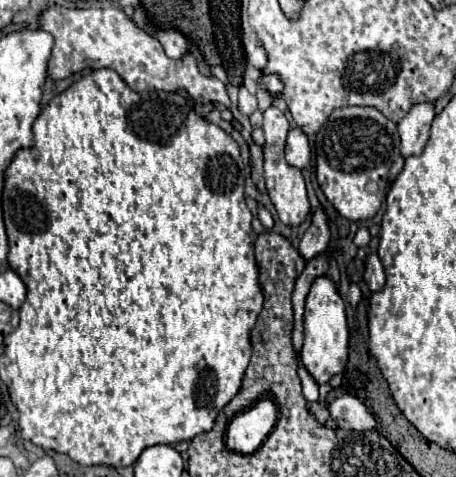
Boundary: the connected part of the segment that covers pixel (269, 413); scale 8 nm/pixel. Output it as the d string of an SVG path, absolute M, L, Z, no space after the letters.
M264 397L256 401L232 417L226 431L226 445L238 453L254 453L276 425L276 419L278 407L272 399Z

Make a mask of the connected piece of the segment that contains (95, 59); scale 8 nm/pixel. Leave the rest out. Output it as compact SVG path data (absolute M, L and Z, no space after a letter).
M50 7L42 15L42 29L52 33L54 49L48 63L48 75L52 79L64 79L86 67L90 69L114 69L134 91L188 91L200 103L228 103L224 83L216 77L200 75L196 59L188 53L184 59L168 59L160 41L138 29L122 9L64 9Z

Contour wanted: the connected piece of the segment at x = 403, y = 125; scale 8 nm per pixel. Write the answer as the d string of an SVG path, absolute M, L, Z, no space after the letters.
M420 103L420 105L414 105L412 111L398 123L398 131L402 137L402 143L400 143L402 157L420 155L424 151L424 145L430 137L432 119L434 119L434 105Z

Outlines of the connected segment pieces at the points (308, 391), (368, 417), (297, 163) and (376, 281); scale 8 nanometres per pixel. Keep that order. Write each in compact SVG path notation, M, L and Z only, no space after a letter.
M298 357L298 367L302 369L300 371L300 381L302 381L302 387L304 387L304 397L308 401L318 401L318 385L316 385L316 381L312 381L312 375L308 371L304 371L304 365L302 365L300 357Z
M342 395L336 397L330 403L330 417L336 421L336 425L340 429L348 429L348 431L358 431L364 433L368 429L376 427L376 419L374 415L366 409L366 405L354 397L354 395Z
M290 129L286 139L286 161L296 169L310 169L310 145L302 129Z
M370 255L368 257L368 263L366 263L366 271L364 271L364 281L368 283L370 291L376 293L384 287L386 283L386 275L384 275L384 267L378 259L378 255Z

